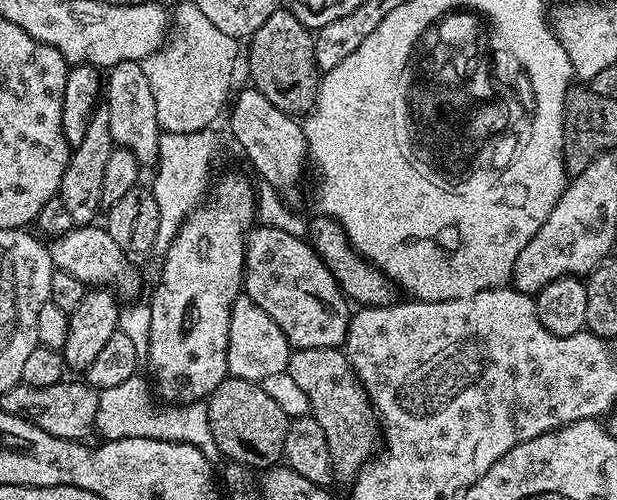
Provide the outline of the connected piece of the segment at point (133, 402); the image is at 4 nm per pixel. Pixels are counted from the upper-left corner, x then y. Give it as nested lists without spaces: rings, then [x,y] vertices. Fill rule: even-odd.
[[[136,374],[117,386],[99,390],[99,405],[95,415],[97,434],[107,441],[117,441],[122,438],[158,438],[160,441],[185,442],[203,451],[208,461],[213,463],[221,460],[217,444],[209,433],[209,413],[205,400],[170,405],[156,409],[152,403],[154,395],[151,384]]]

